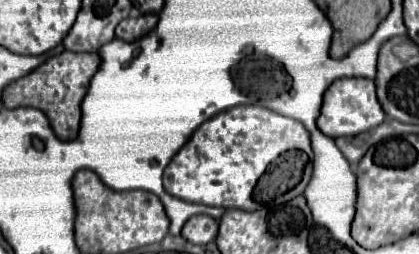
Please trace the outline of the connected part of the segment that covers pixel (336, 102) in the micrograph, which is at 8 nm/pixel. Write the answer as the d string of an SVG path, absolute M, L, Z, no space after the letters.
M339 78L327 88L327 92L323 96L323 106L321 106L321 114L317 118L317 126L323 134L337 138L337 136L361 134L365 130L379 126L383 120L385 120L385 114L383 114L383 108L379 106L373 80L369 80L369 78Z

